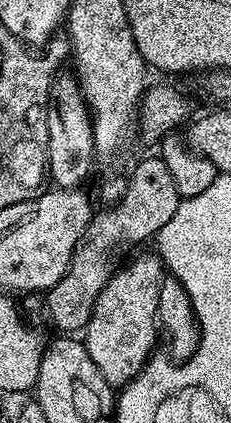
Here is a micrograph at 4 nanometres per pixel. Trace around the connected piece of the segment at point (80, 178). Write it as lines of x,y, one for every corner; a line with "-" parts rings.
57,76
48,92
48,177
58,189
78,189
85,183
96,154
92,115
75,76

